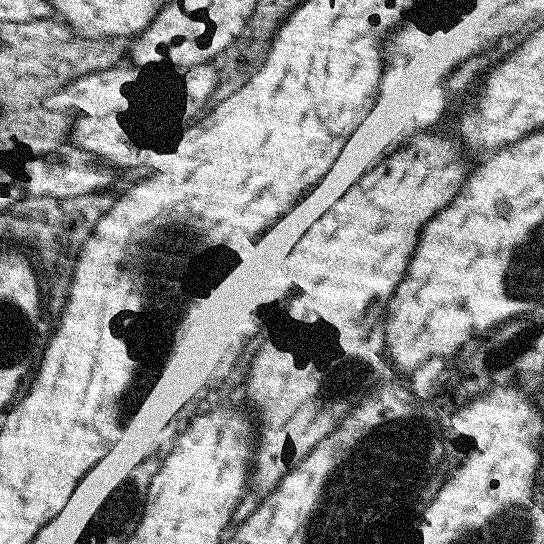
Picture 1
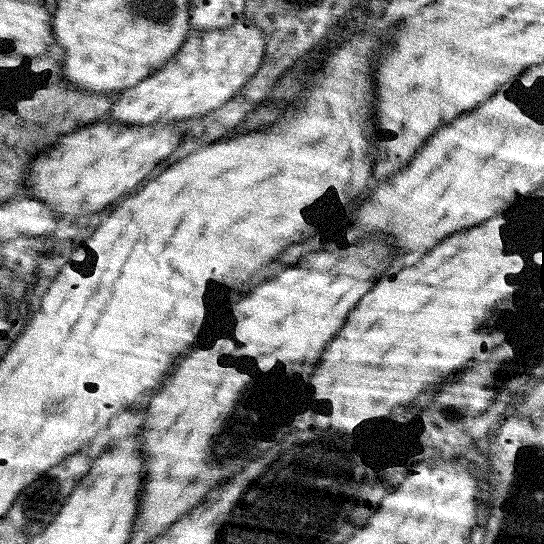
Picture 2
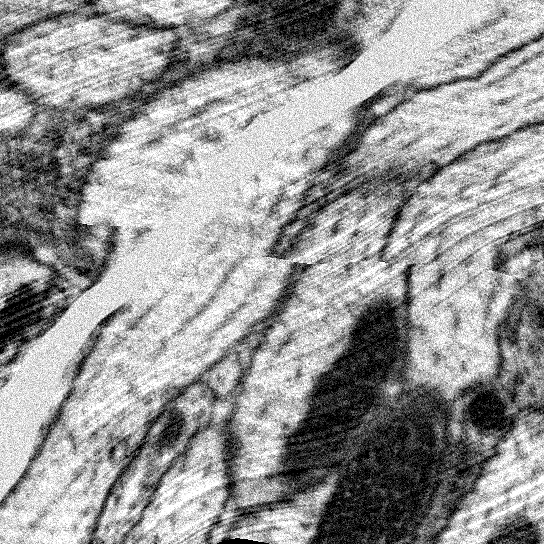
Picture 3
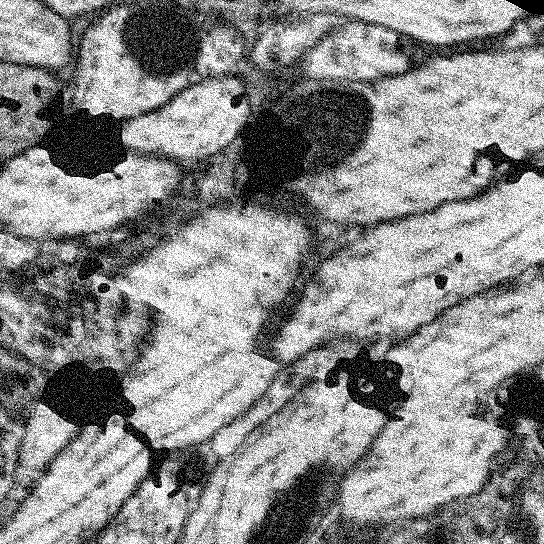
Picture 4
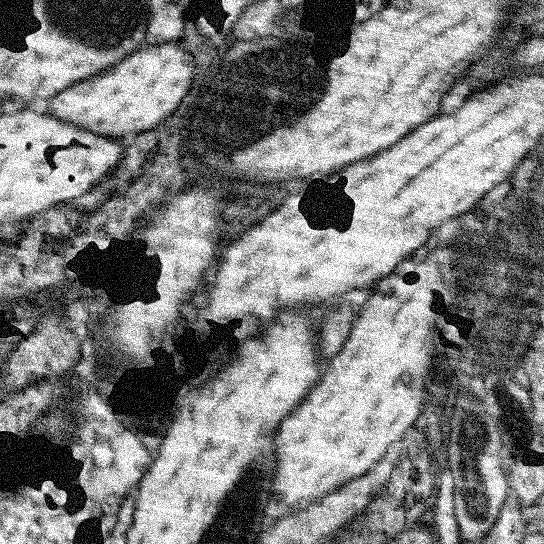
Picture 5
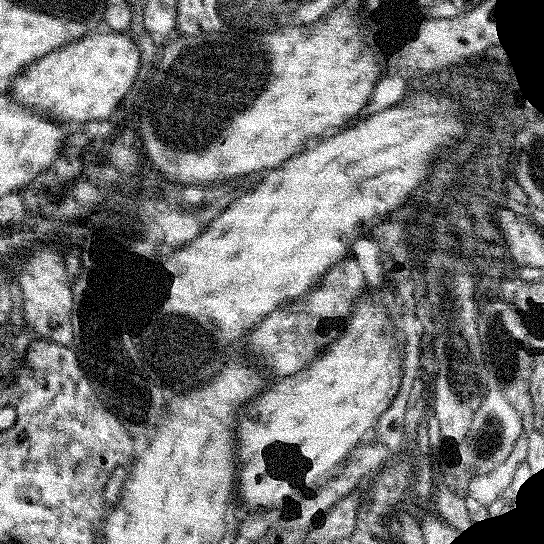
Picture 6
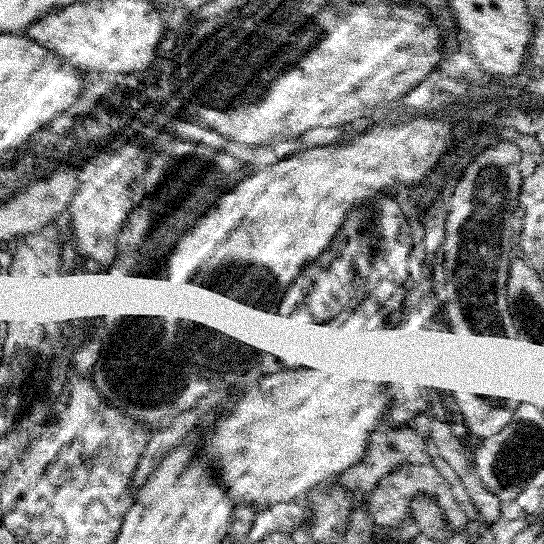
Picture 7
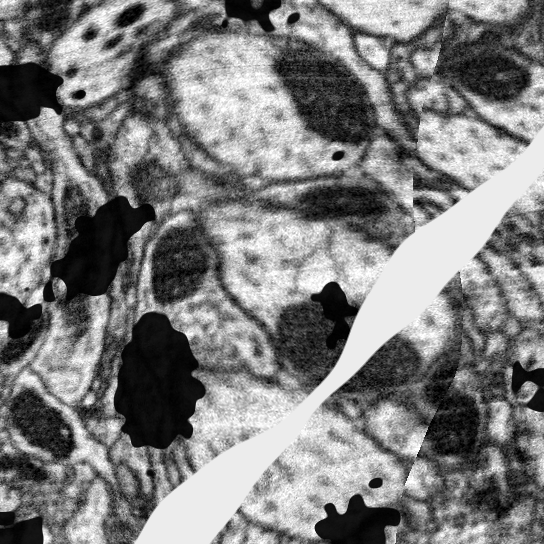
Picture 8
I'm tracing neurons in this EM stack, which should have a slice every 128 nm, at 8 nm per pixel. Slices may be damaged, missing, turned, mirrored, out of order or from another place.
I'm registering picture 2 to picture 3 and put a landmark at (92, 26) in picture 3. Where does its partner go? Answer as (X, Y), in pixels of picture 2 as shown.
(82, 144)

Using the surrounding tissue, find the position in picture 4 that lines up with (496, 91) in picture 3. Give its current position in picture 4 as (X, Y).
(493, 213)

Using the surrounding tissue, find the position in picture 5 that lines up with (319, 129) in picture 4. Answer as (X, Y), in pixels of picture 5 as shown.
(291, 81)

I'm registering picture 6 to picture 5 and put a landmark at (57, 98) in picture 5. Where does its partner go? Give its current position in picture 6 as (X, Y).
(41, 65)

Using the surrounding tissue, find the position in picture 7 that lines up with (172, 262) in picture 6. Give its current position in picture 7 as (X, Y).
(237, 208)

